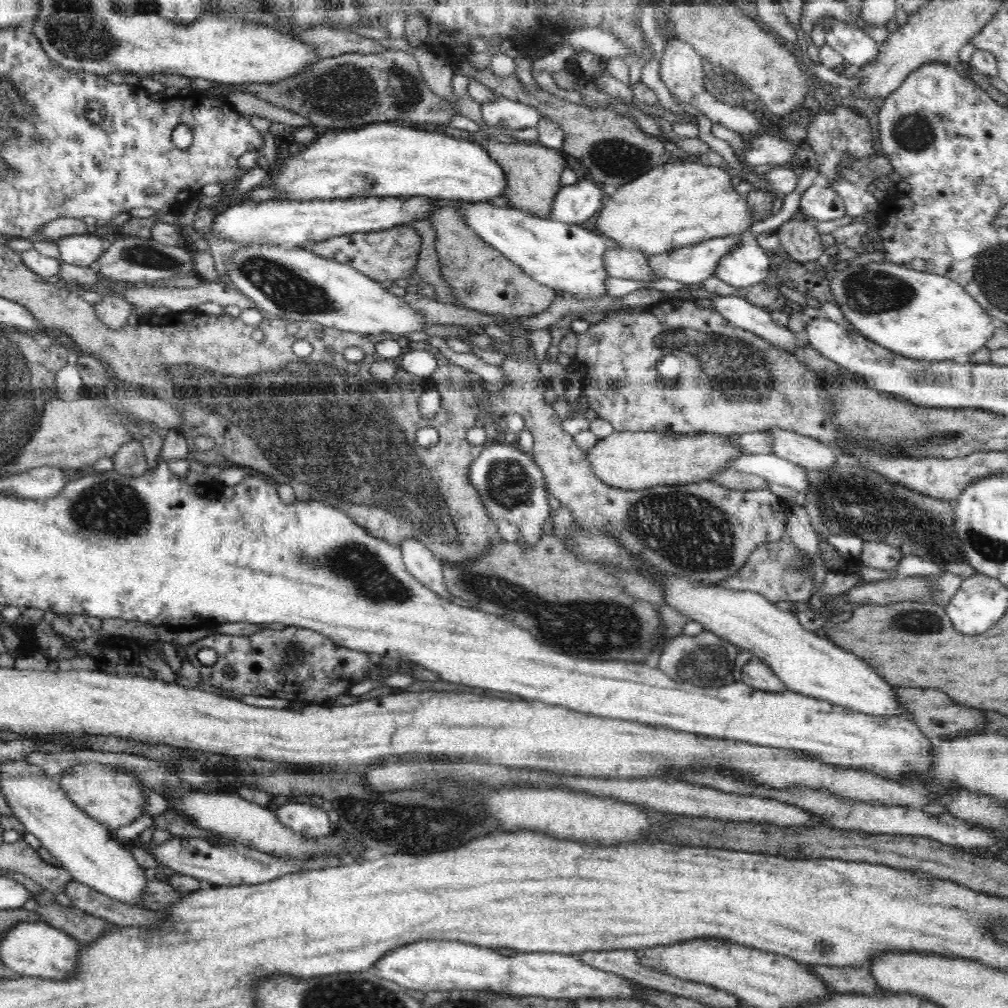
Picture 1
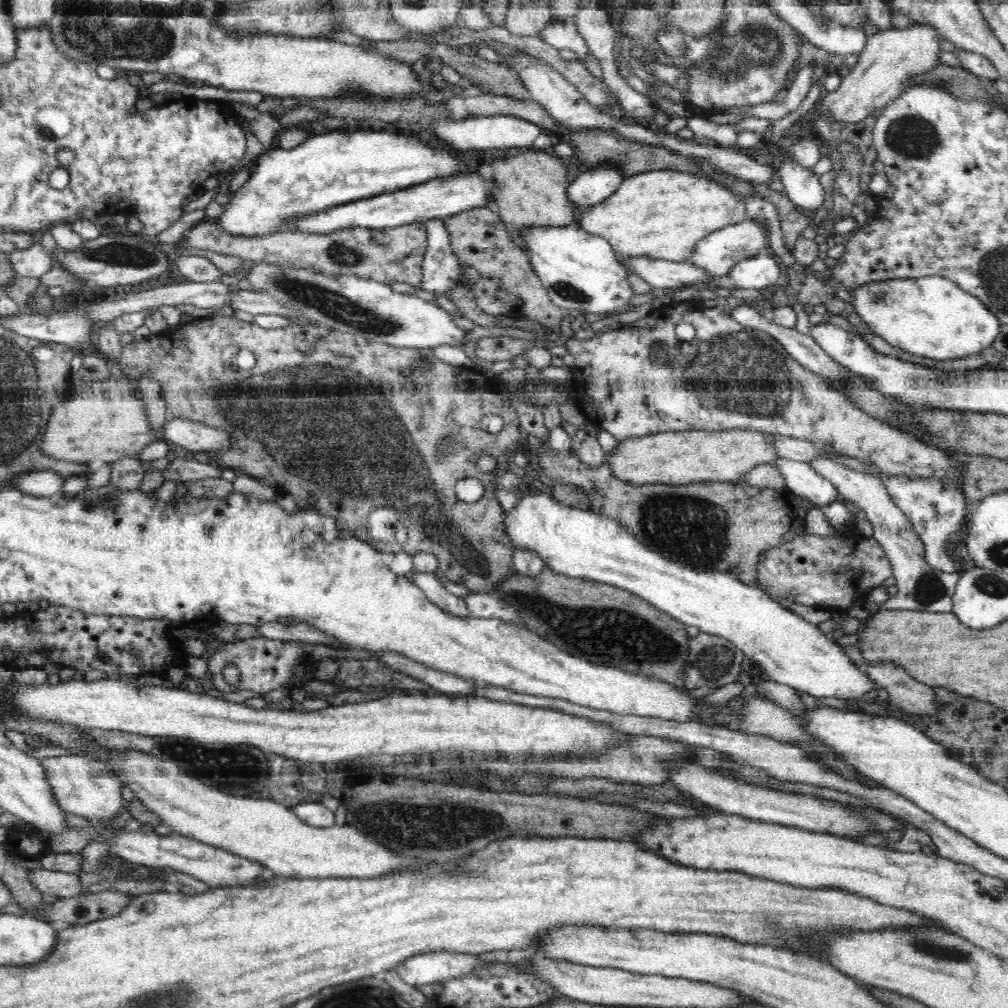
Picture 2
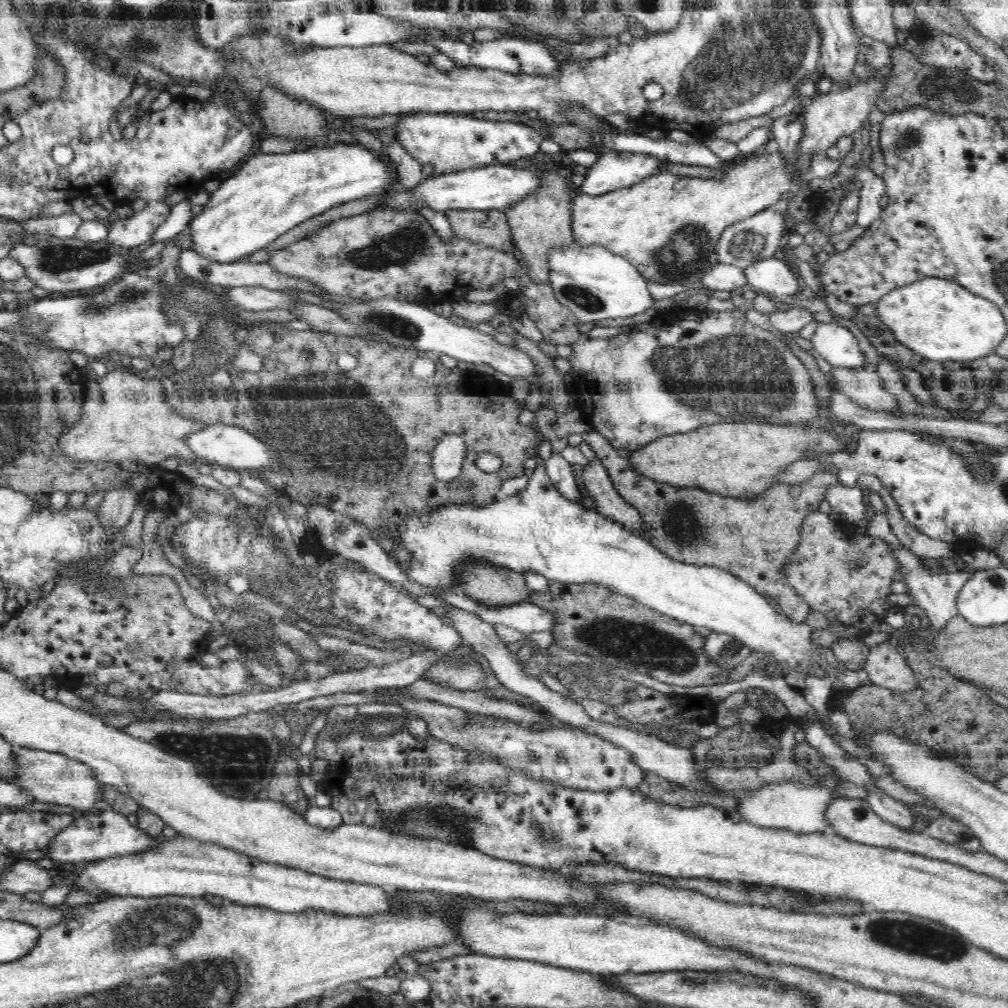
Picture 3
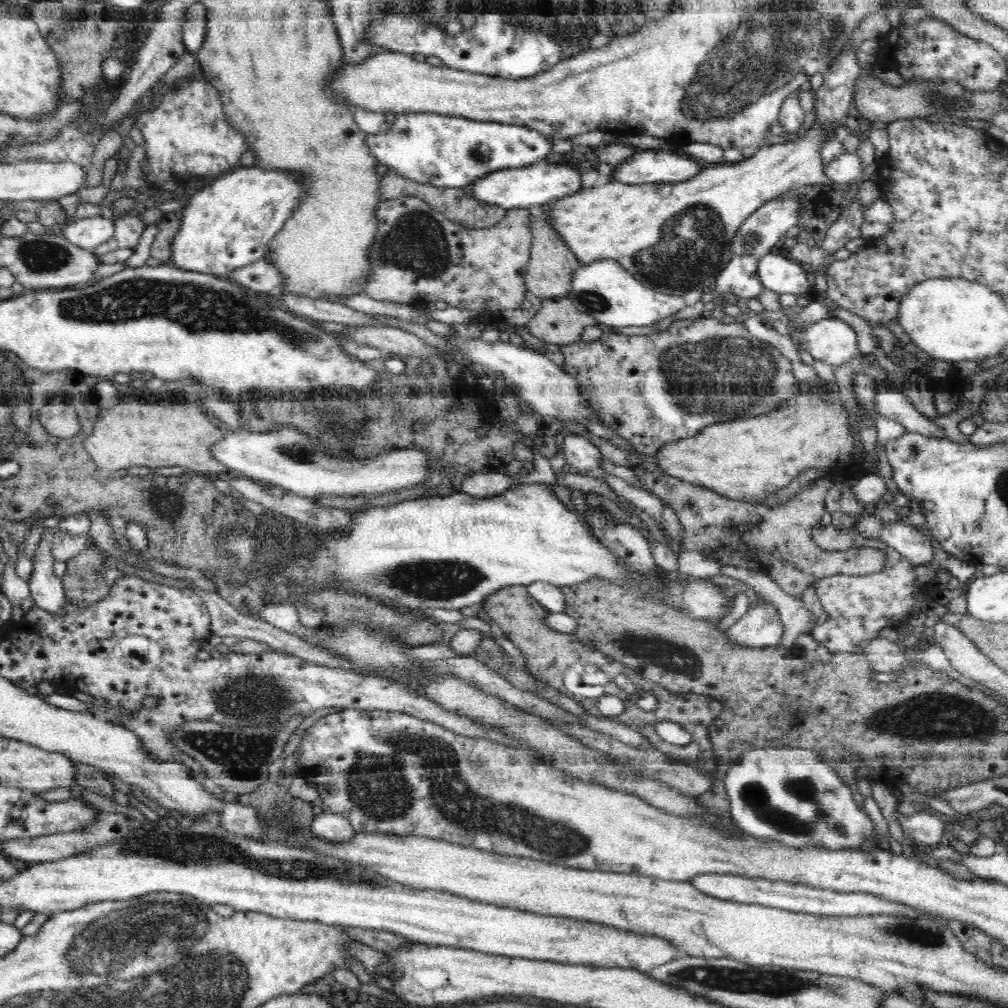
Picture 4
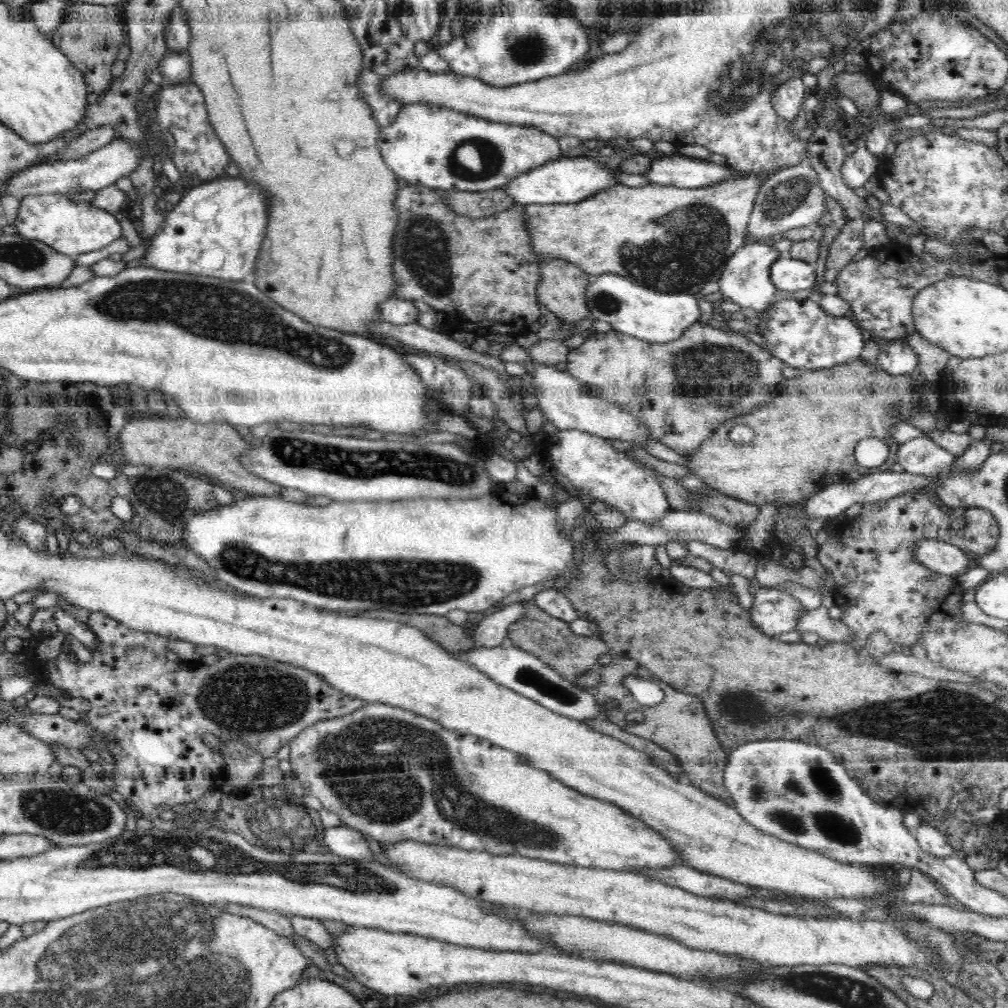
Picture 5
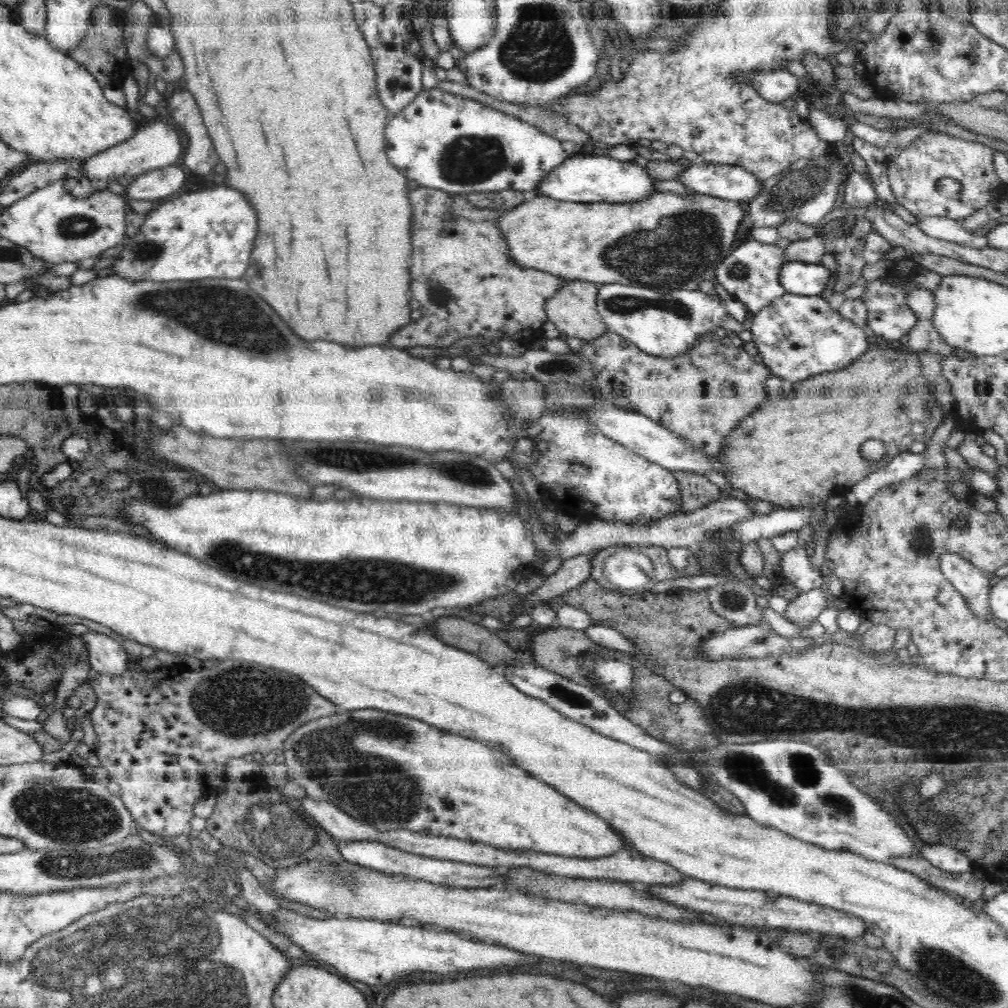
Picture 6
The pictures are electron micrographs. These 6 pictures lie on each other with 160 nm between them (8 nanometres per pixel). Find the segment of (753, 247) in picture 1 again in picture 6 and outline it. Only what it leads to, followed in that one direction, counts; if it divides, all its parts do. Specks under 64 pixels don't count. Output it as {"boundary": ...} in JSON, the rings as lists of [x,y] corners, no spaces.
{"boundary":[[[788,261],[780,270],[779,281],[787,293],[816,296],[826,288],[830,275],[819,263]]]}

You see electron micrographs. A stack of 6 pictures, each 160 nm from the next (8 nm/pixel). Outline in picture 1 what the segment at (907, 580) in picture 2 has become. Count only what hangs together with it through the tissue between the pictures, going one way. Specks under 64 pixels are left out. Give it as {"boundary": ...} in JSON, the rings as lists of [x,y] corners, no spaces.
{"boundary":[[[780,428],[761,432],[771,436],[771,449],[778,458],[812,470],[828,470],[836,464],[838,452],[829,444]]]}

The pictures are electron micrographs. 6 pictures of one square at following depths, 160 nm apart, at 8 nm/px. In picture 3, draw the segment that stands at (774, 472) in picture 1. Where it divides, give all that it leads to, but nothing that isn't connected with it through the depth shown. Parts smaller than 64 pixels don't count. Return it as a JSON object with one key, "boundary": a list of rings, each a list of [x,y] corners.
{"boundary":[[[841,482],[830,485],[824,493],[824,500],[829,502],[834,513],[843,514],[845,519],[857,526],[856,533],[865,534],[865,526],[870,517],[866,516],[866,508],[862,501],[862,489],[846,486]]]}

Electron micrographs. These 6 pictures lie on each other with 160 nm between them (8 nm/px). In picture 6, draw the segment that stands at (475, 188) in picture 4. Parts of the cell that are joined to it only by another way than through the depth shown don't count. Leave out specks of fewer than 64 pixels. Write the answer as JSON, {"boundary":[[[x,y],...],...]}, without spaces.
{"boundary":[[[597,152],[568,157],[539,182],[538,190],[533,195],[548,196],[563,202],[624,204],[640,202],[660,192],[656,191],[655,180],[634,161],[618,161],[605,152]]]}

